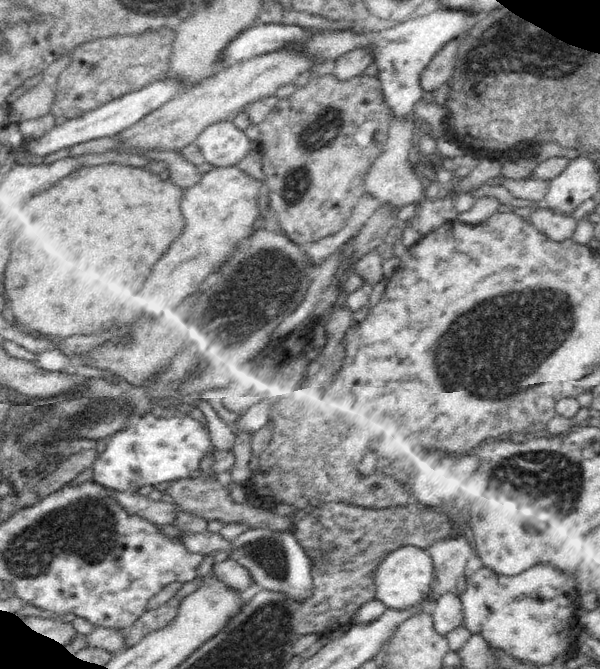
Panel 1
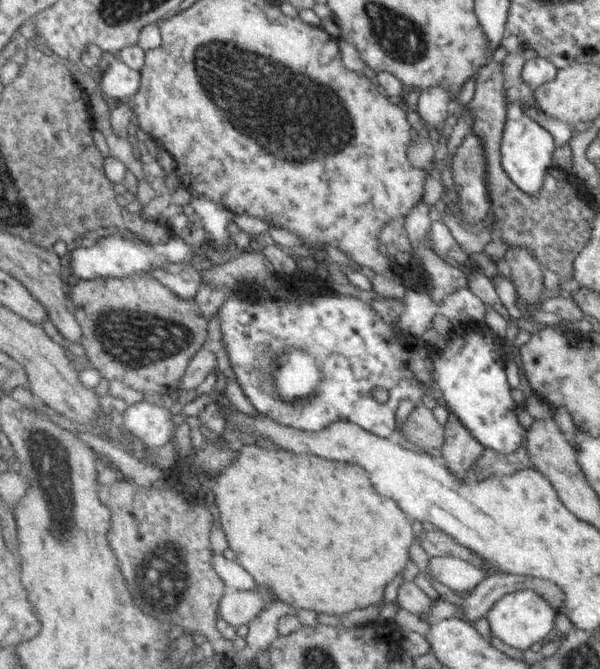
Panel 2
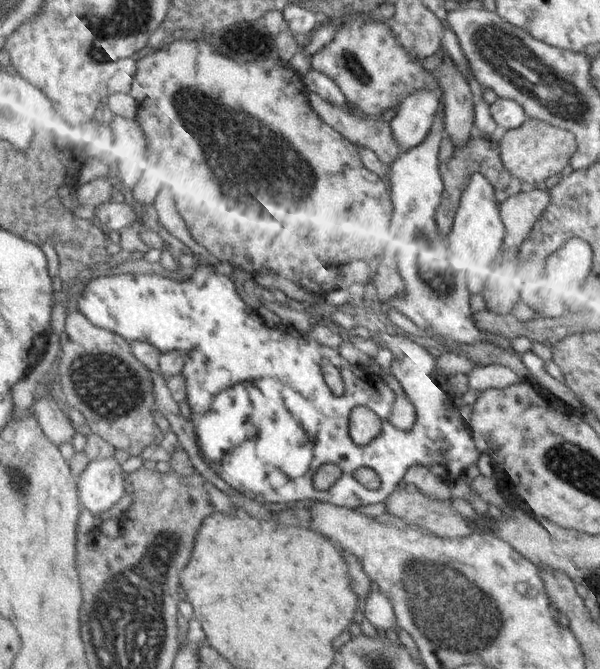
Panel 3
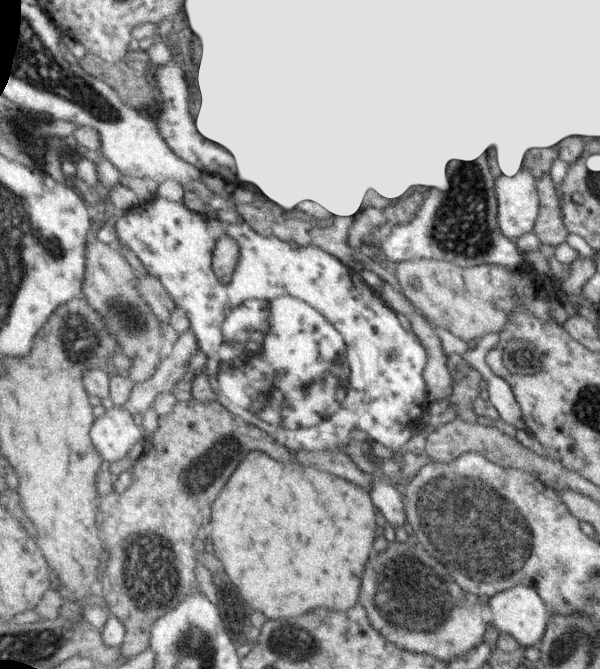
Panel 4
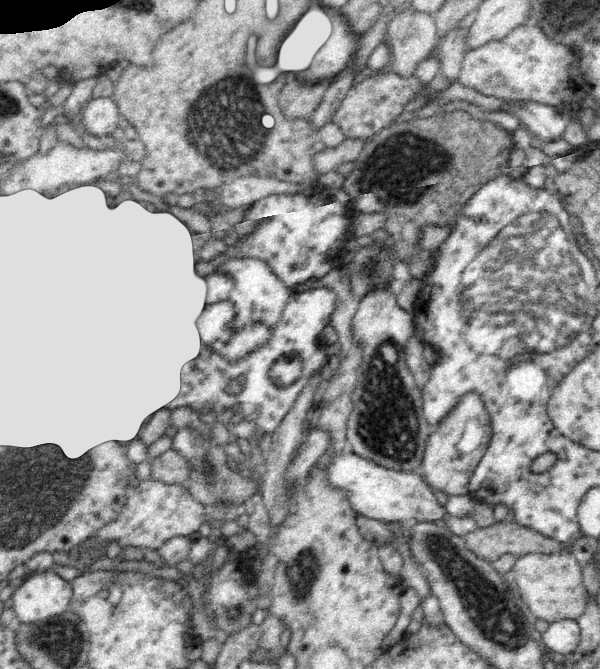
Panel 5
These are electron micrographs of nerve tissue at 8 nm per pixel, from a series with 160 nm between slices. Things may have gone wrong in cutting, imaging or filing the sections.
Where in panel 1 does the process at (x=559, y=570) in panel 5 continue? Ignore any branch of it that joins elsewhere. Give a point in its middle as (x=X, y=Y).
(x=414, y=653)

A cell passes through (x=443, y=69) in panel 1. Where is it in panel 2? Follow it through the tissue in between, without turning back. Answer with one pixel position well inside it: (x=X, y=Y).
(x=43, y=272)

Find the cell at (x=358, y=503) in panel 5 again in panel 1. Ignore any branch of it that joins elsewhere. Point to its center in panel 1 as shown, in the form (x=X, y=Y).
(x=403, y=581)

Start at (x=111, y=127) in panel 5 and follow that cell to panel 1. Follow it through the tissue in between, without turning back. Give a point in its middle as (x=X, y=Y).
(x=222, y=145)

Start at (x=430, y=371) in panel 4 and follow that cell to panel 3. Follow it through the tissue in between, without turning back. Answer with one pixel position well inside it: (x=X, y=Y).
(x=425, y=480)

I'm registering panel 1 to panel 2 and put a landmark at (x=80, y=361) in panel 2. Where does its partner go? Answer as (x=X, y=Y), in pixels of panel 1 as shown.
(x=311, y=76)

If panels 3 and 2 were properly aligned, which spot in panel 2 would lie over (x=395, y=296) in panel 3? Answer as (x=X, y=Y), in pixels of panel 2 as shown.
(x=432, y=245)

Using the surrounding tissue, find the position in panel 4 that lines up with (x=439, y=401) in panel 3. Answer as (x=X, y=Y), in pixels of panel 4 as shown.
(x=459, y=332)

